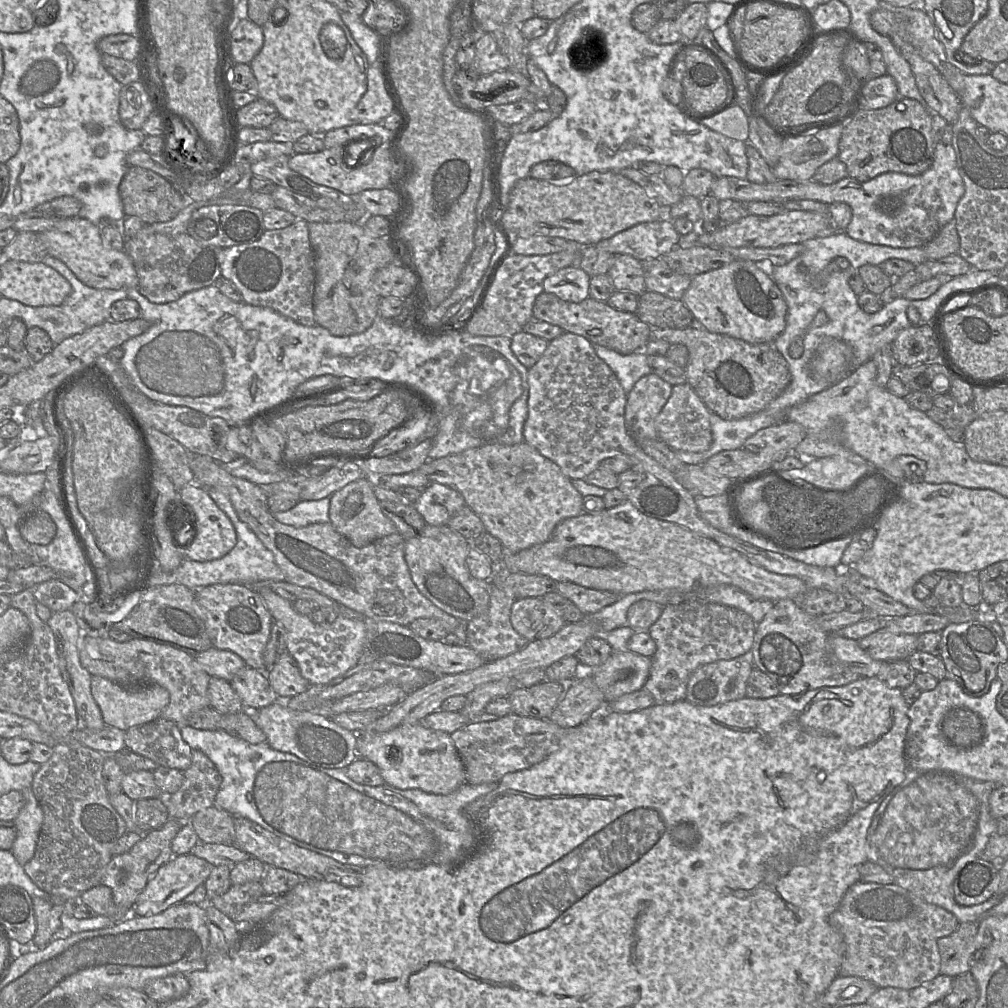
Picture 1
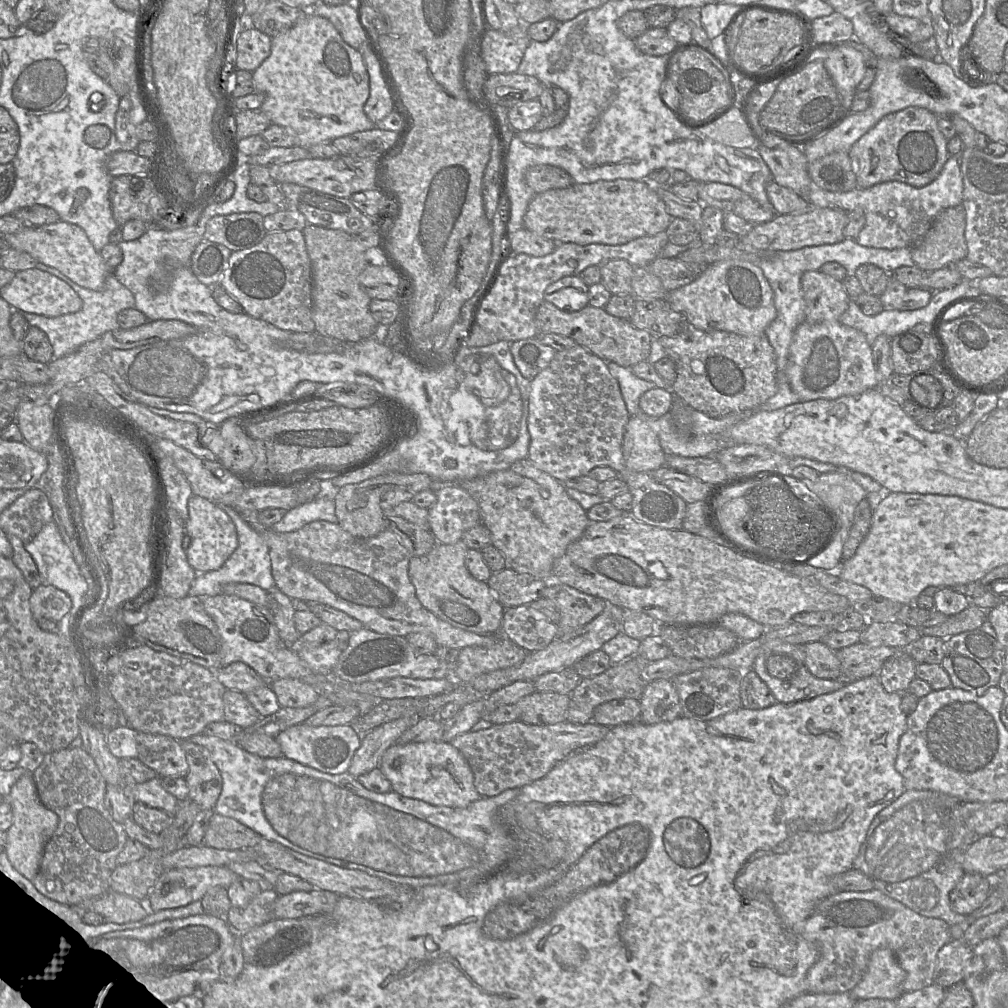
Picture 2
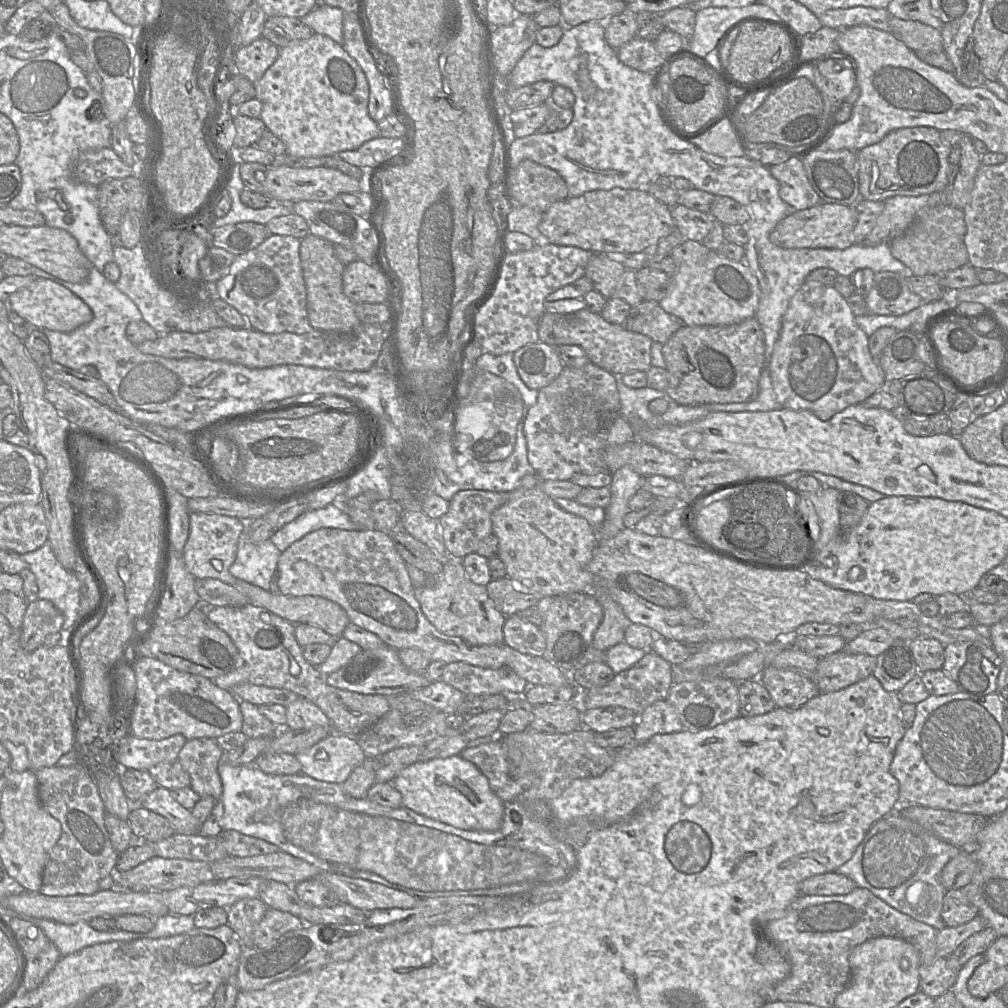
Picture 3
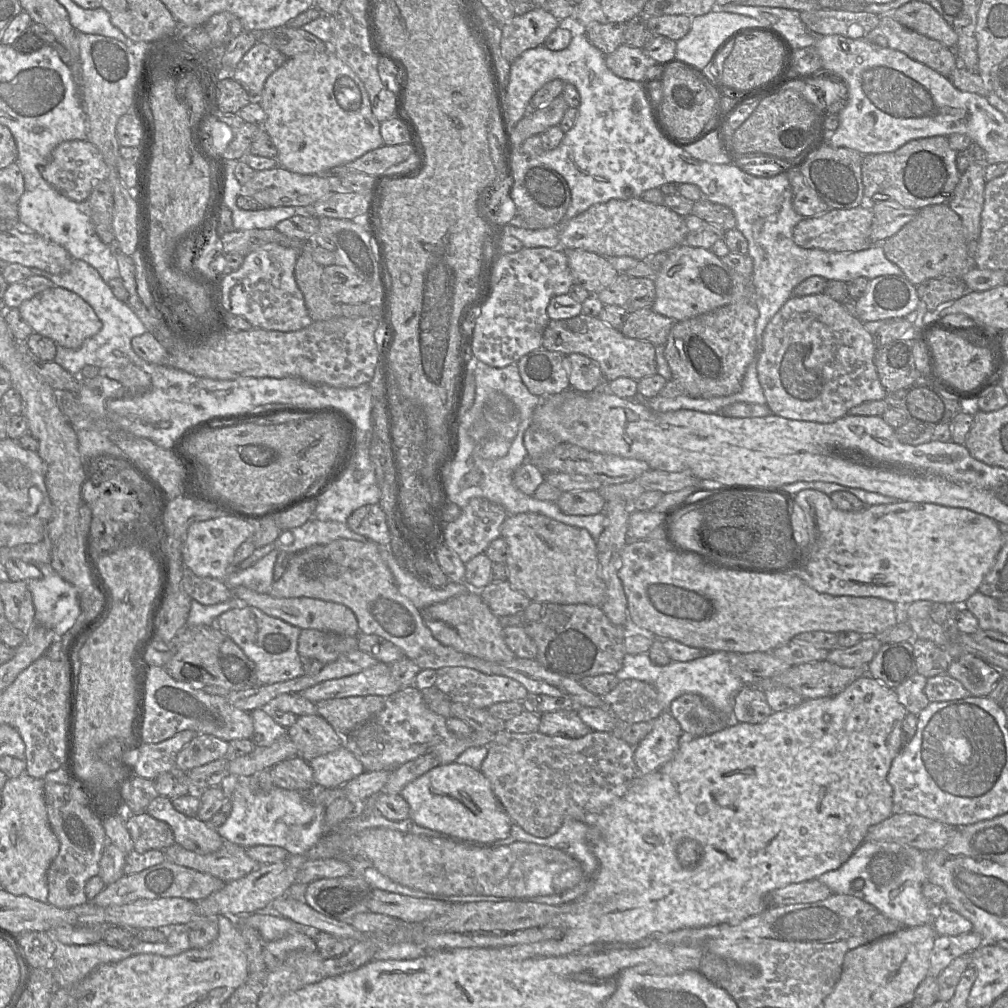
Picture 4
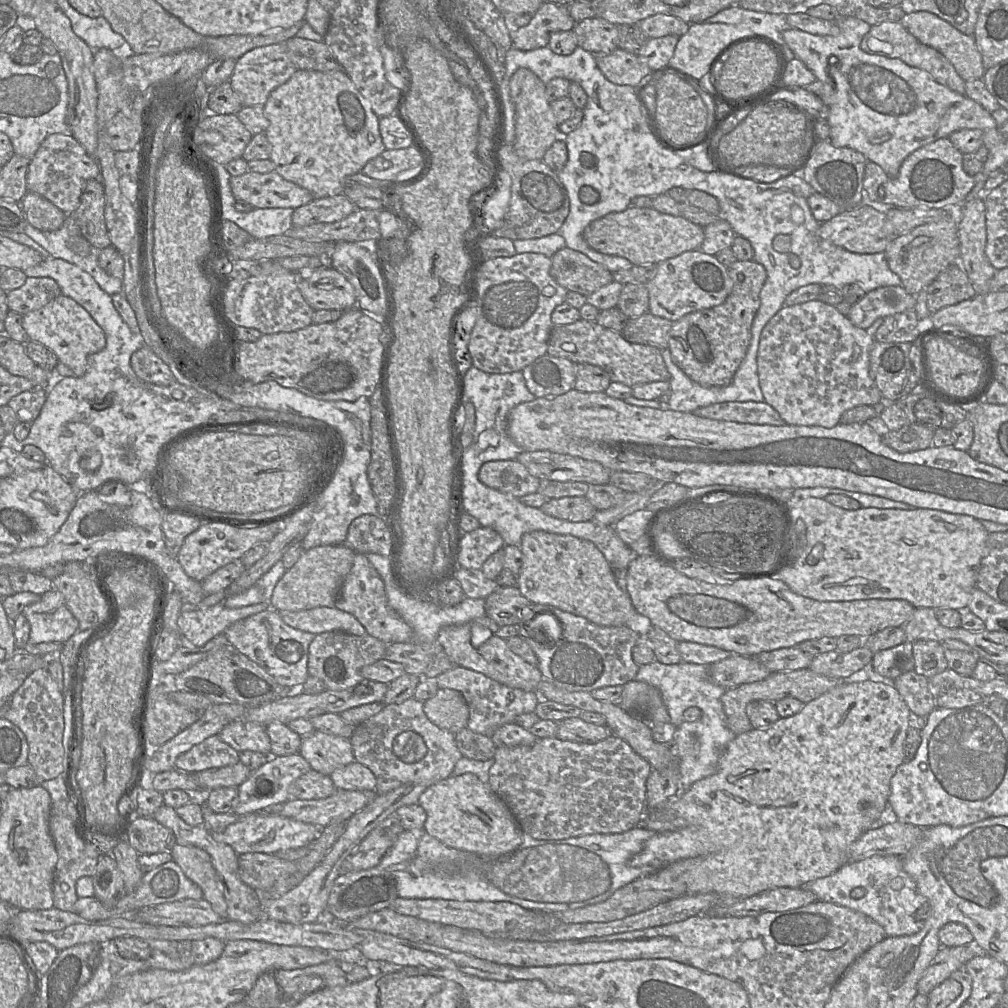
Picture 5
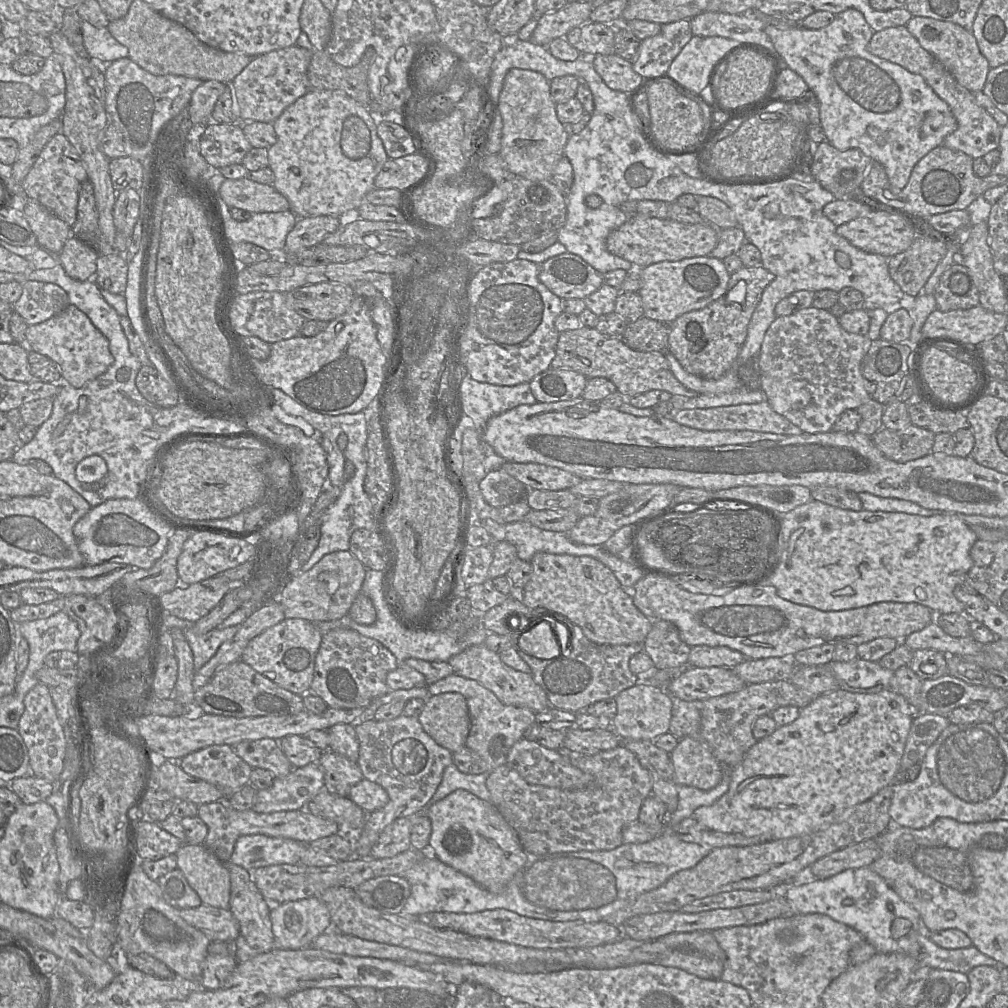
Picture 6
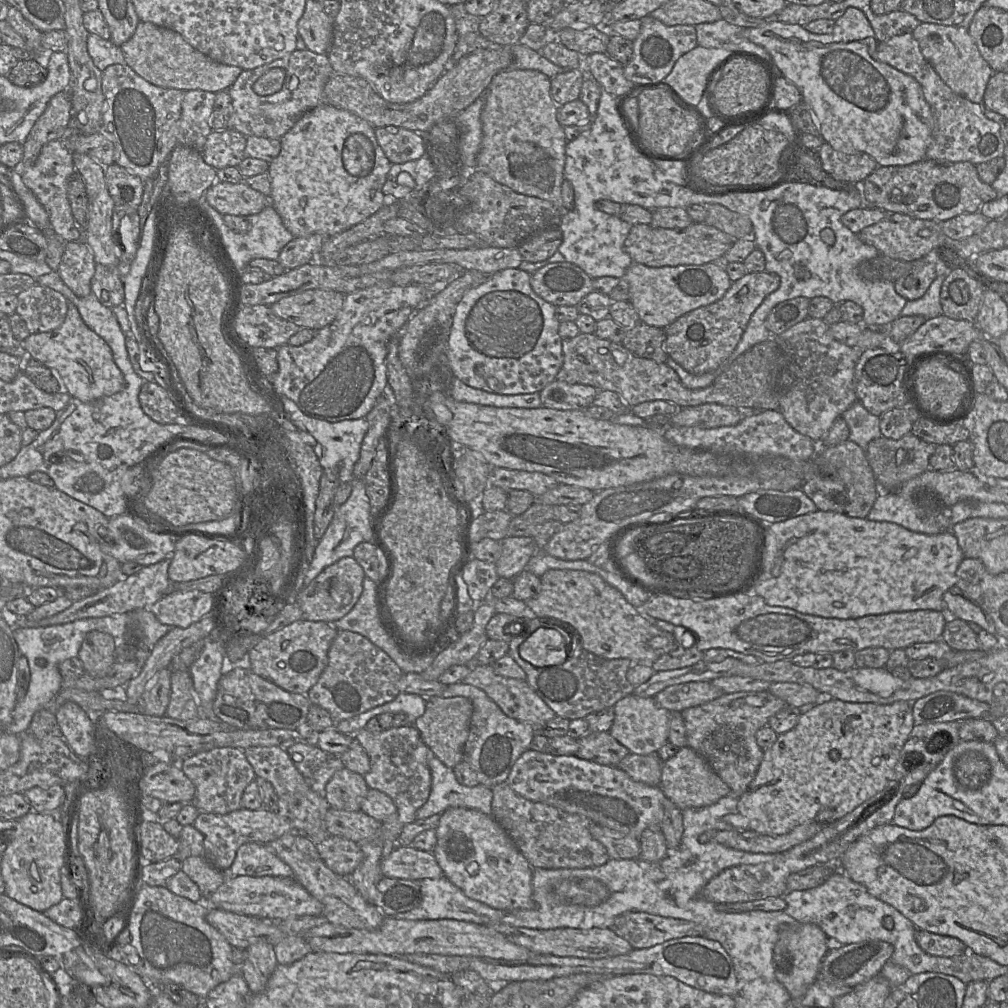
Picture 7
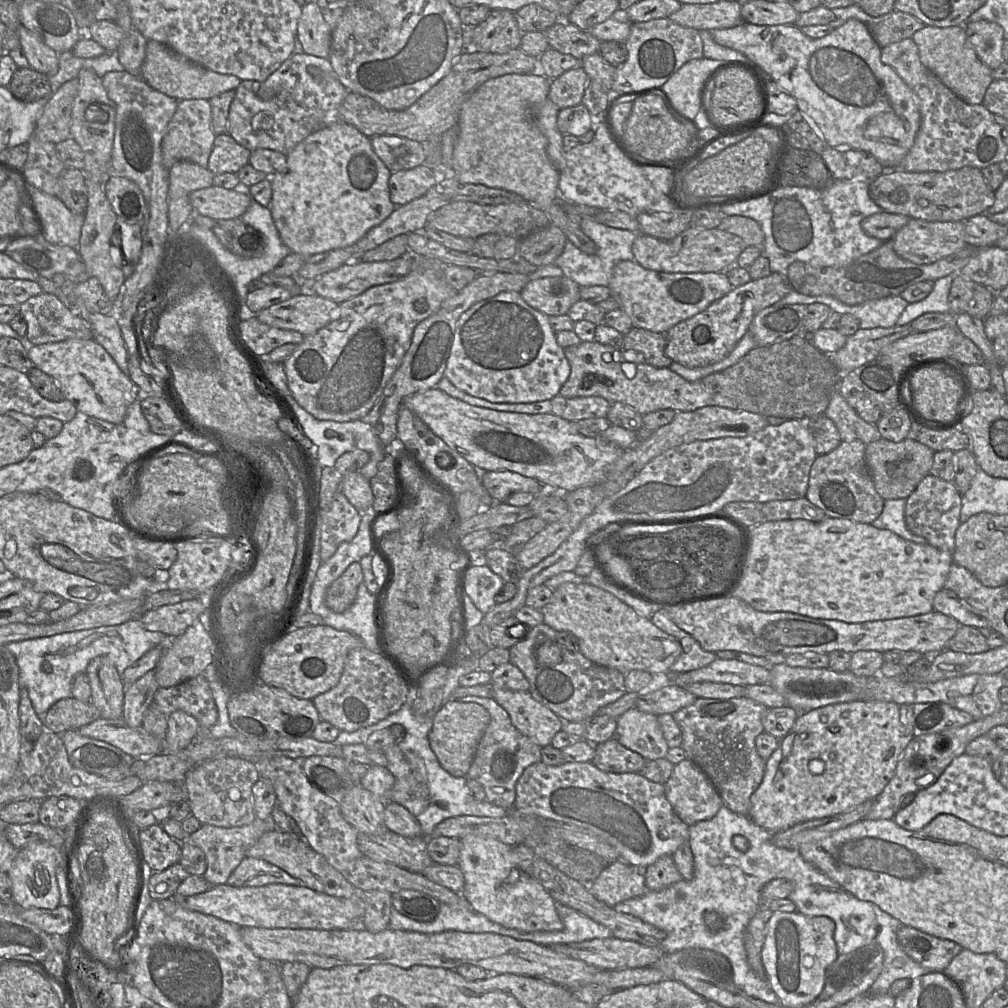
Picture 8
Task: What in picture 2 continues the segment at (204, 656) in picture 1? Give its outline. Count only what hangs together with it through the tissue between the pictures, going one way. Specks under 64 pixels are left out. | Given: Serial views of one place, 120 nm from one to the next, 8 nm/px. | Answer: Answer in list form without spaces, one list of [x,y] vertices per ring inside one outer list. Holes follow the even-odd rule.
[[[236,661],[216,670],[211,670],[219,682],[226,688],[239,691],[243,694],[256,688],[269,685],[269,682],[259,676],[247,664]]]

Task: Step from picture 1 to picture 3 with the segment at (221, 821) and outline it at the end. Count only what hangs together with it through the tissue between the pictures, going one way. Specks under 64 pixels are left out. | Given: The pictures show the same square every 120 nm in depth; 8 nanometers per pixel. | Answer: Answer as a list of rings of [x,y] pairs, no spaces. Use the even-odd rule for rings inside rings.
[[[222,830],[219,835],[228,855],[250,857],[275,853],[279,848],[265,840],[241,834],[235,830]]]

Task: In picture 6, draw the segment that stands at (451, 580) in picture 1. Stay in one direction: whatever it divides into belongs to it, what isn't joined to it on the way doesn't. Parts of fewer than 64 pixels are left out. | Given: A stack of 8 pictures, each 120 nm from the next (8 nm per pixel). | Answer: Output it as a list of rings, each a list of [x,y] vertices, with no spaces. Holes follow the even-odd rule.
[[[484,643],[471,646],[448,660],[455,674],[472,679],[490,690],[506,705],[525,707],[535,714],[552,707],[544,690],[534,681],[532,673],[524,673],[504,664],[499,654],[489,650]]]

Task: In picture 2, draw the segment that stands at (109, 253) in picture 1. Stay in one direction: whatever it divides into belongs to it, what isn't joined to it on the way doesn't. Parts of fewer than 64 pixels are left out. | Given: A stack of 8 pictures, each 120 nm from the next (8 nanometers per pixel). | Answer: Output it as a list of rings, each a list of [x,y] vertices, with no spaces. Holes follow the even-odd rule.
[[[65,221],[34,227],[25,227],[22,231],[4,235],[10,248],[24,251],[38,262],[59,270],[77,285],[94,291],[104,287],[109,269],[100,252],[96,251],[86,233],[79,226]]]

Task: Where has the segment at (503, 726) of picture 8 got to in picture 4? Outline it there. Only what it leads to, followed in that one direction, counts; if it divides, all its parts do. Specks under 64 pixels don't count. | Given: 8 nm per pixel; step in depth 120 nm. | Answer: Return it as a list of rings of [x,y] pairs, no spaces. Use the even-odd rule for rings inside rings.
[[[443,667],[436,670],[435,688],[448,695],[452,702],[484,710],[498,702],[523,702],[529,694],[527,689],[514,679],[487,675],[467,667]]]

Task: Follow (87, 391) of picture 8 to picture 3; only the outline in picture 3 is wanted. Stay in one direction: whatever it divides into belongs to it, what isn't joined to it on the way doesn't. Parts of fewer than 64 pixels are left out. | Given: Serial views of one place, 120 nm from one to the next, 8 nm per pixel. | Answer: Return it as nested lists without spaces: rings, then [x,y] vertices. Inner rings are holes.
[[[37,277],[29,286],[12,293],[7,300],[10,311],[16,312],[36,329],[69,333],[93,319],[90,307],[65,286]]]

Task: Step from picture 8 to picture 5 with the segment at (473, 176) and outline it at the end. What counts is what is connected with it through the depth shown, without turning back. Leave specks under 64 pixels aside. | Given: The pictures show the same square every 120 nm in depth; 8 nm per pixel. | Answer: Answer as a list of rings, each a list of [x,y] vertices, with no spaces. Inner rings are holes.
[[[519,68],[510,80],[510,96],[516,112],[514,151],[525,160],[542,160],[545,152],[561,136],[546,98],[546,84],[529,69]]]

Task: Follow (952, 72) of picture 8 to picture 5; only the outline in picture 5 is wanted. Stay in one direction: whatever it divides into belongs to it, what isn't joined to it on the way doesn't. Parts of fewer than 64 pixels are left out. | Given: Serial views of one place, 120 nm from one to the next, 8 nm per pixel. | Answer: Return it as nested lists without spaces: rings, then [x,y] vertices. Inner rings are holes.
[[[927,11],[906,13],[900,20],[900,23],[919,42],[943,54],[965,82],[983,78],[985,68],[981,54],[977,49],[974,36],[963,34],[947,21]]]

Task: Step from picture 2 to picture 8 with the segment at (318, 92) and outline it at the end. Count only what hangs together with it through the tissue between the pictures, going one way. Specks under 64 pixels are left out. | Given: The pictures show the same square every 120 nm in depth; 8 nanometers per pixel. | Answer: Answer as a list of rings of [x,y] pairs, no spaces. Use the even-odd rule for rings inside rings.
[[[343,121],[316,131],[286,155],[285,171],[267,176],[272,188],[269,206],[274,225],[290,252],[309,257],[348,247],[382,223],[395,209],[388,190],[391,172],[374,152],[371,138]]]

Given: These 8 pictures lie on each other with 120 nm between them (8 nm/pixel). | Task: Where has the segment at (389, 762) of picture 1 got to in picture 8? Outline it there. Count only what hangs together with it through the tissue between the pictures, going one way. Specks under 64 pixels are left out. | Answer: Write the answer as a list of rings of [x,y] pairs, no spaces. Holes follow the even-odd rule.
[[[469,835],[460,840],[458,867],[464,875],[461,895],[472,909],[489,920],[522,933],[551,932],[563,928],[555,900],[534,878],[511,861],[512,846],[490,838]]]

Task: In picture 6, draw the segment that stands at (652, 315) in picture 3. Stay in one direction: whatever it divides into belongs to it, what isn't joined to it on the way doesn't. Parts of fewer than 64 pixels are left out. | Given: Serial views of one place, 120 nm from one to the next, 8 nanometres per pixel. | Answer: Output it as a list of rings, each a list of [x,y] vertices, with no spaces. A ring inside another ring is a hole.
[[[642,316],[634,322],[627,324],[621,340],[631,349],[641,352],[660,352],[666,356],[669,351],[668,336],[670,324]]]

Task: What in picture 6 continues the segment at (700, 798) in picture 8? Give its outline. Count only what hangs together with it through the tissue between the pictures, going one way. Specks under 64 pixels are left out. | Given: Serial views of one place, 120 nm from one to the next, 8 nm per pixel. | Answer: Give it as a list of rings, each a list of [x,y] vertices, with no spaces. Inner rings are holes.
[[[691,737],[678,741],[670,753],[675,784],[708,791],[716,787],[727,773],[709,748]]]

